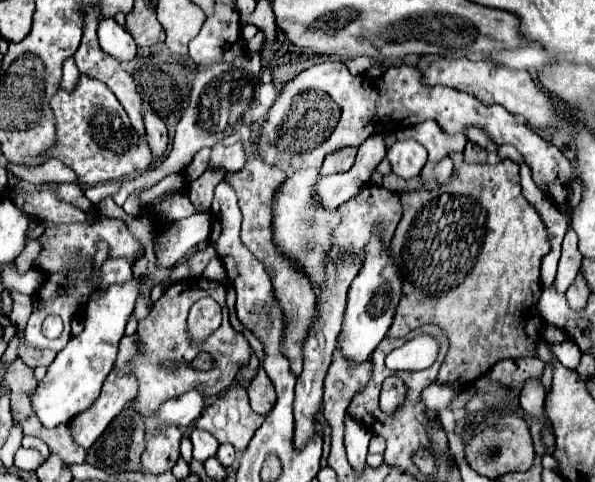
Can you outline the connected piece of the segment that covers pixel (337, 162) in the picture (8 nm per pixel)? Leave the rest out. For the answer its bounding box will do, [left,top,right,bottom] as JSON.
[320,148,358,176]

